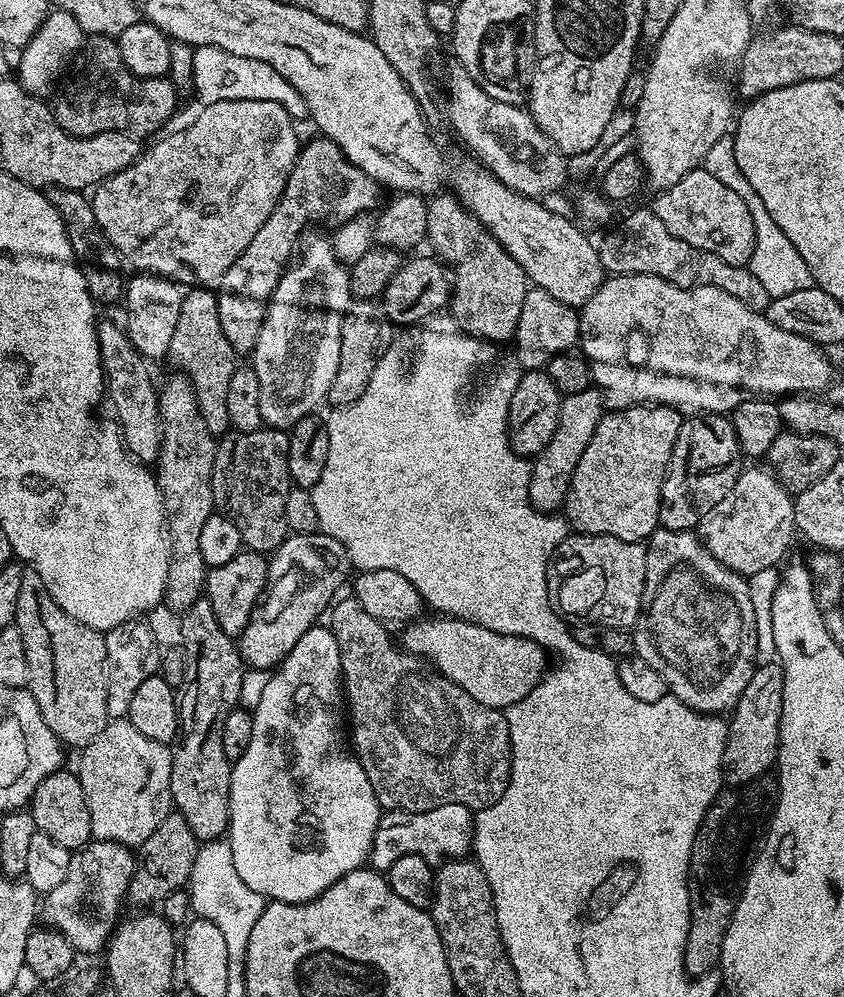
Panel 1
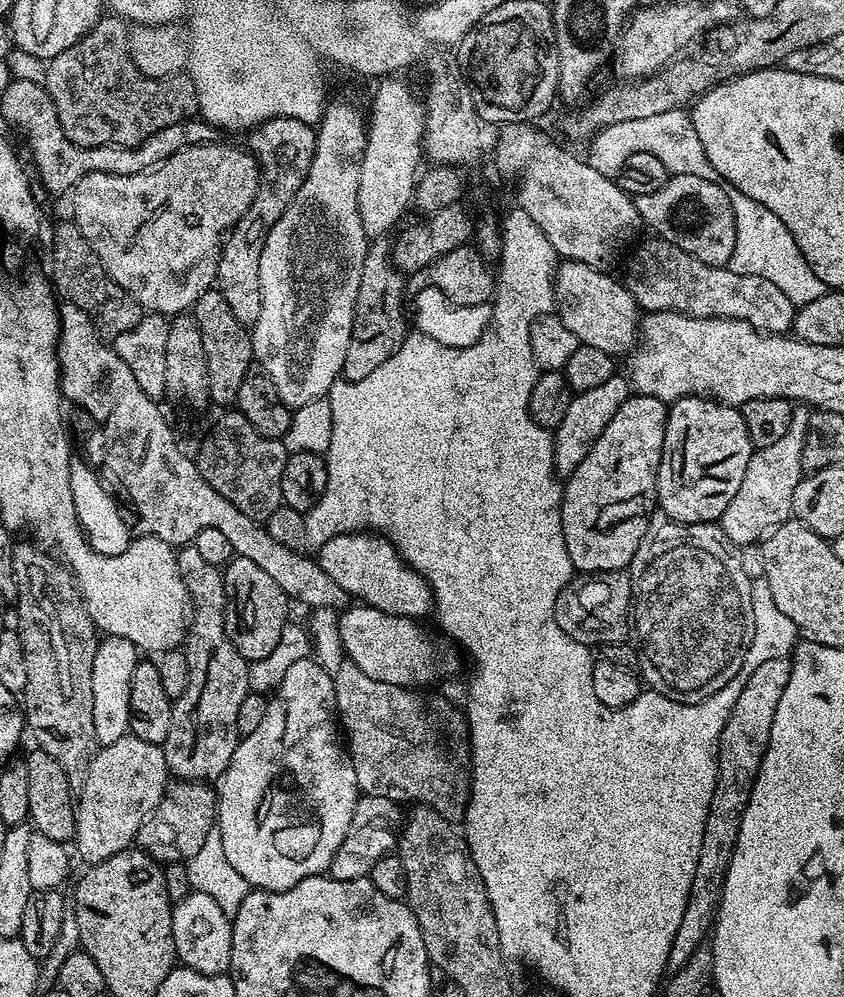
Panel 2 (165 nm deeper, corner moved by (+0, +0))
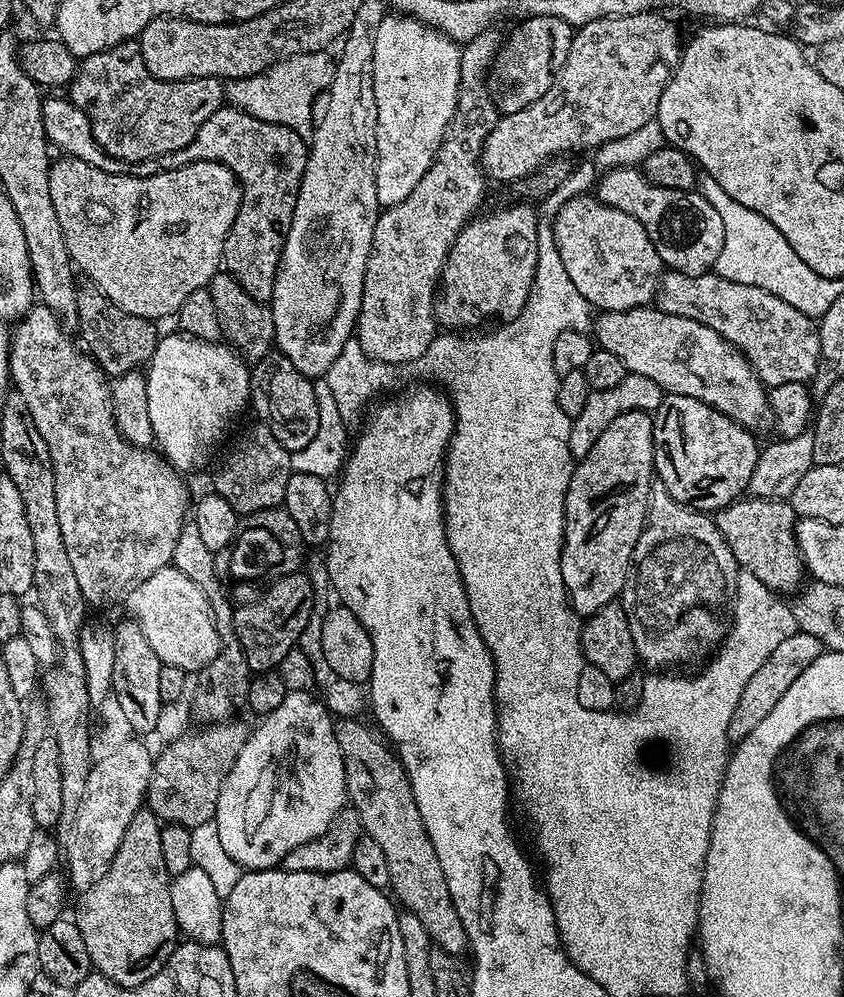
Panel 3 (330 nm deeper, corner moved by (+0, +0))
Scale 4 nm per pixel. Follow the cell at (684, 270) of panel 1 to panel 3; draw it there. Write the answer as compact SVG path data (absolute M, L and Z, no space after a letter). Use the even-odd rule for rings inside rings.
M668 270L660 277L654 304L666 314L694 318L710 326L747 358L768 388L782 382L811 381L820 364L820 334L813 317L794 310L790 302L782 302L782 298L758 286L726 282L726 278L715 274L691 276Z

